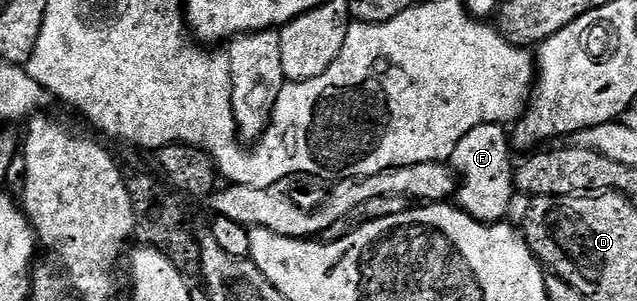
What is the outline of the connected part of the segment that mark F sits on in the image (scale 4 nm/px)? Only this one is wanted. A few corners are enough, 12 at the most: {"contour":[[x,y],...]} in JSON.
{"contour":[[503,124],[454,146],[455,203],[499,224],[512,208],[514,149]]}

